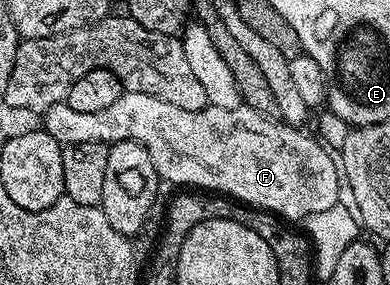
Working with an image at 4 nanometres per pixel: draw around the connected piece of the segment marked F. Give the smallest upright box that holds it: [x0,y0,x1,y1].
[43,91,343,221]

